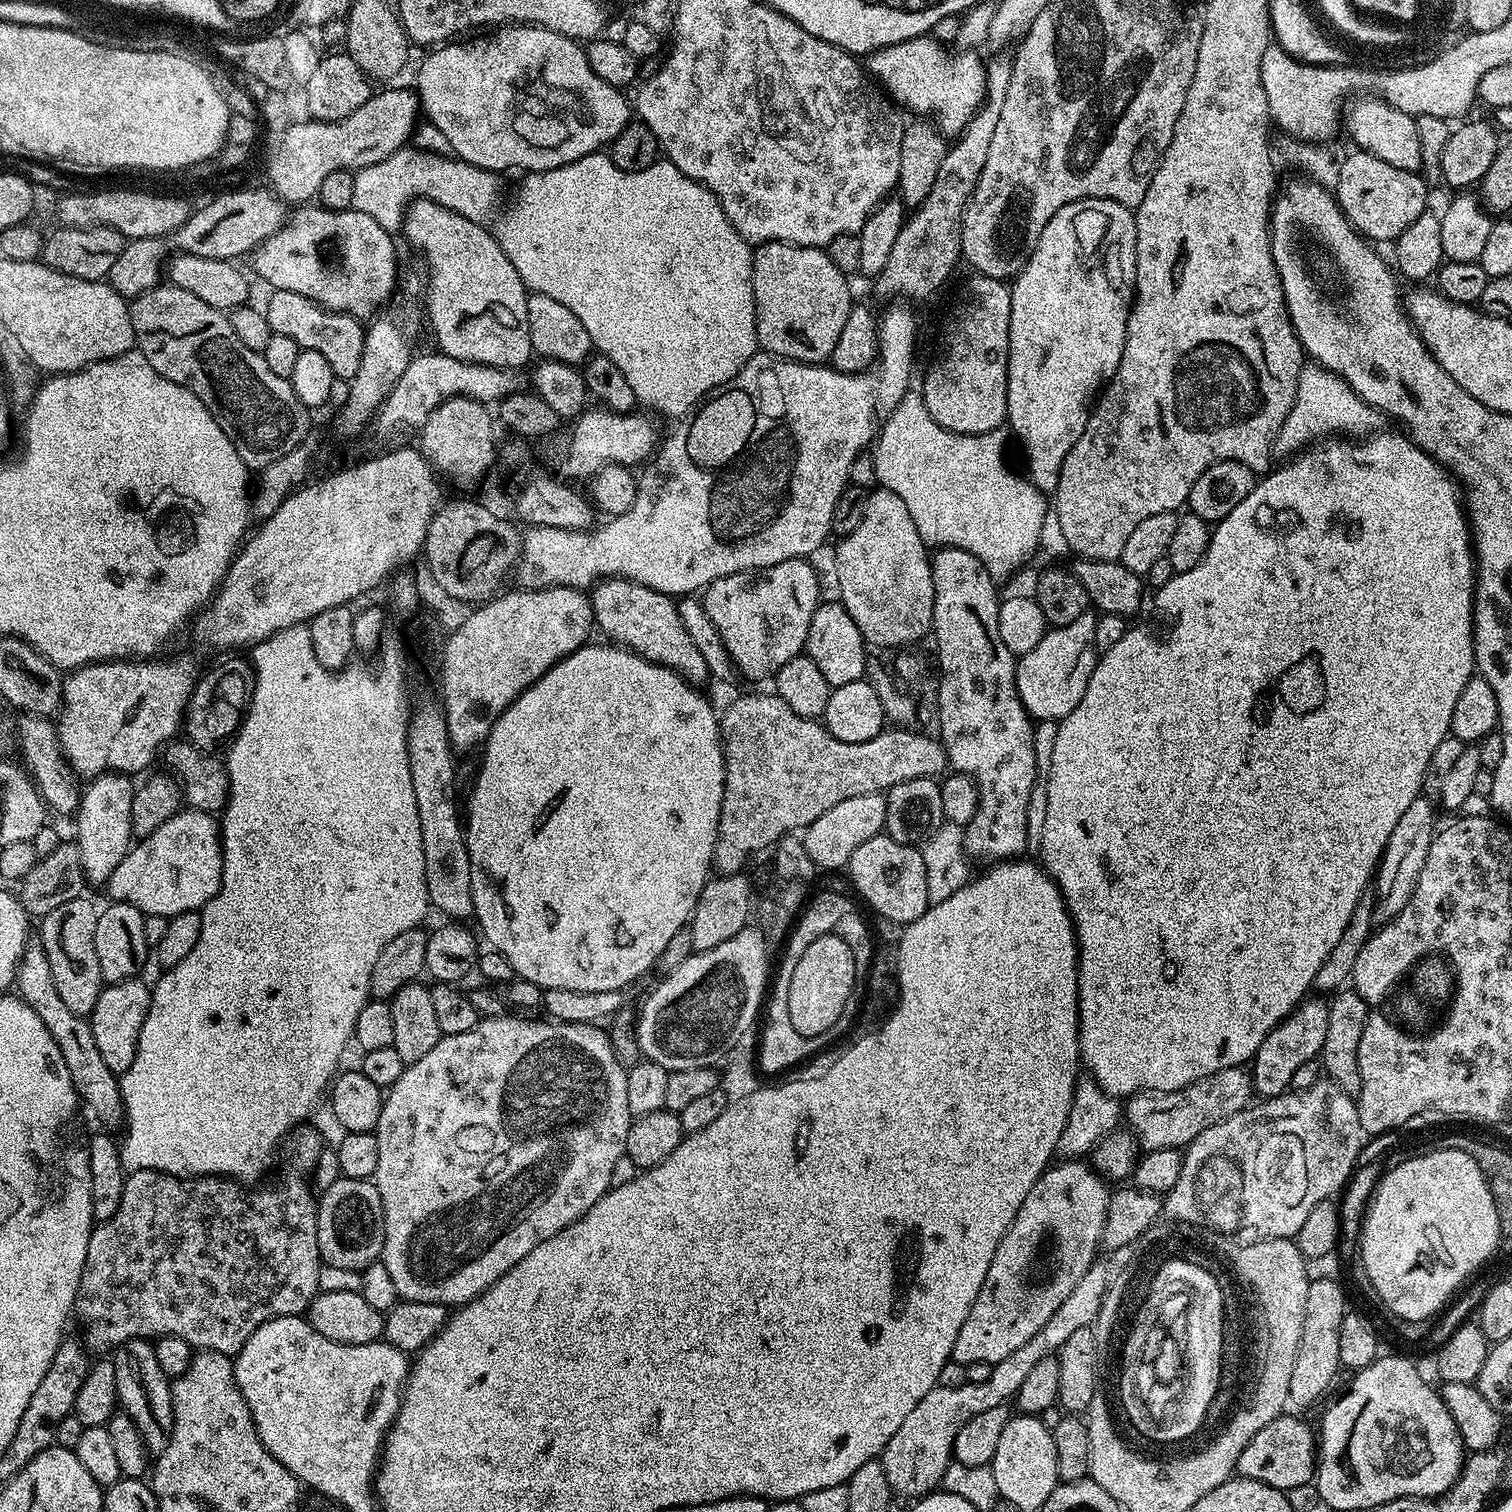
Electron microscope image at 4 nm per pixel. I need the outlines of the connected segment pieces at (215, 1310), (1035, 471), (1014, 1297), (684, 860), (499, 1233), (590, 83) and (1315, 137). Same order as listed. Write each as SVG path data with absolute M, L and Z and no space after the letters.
M305 1122L297 1124L284 1137L282 1141L283 1155L285 1152L286 1155L292 1157L289 1158L288 1165L281 1170L280 1177L273 1184L245 1186L223 1176L190 1176L185 1178L145 1168L127 1173L124 1178L122 1202L118 1202L118 1210L109 1220L99 1221L90 1234L86 1262L82 1266L80 1289L76 1292L74 1305L75 1319L80 1319L84 1324L83 1343L89 1349L95 1350L97 1348L100 1354L104 1354L109 1350L119 1348L128 1340L173 1336L174 1338L182 1338L186 1343L191 1344L193 1349L217 1352L234 1358L242 1350L246 1338L250 1338L250 1334L254 1334L254 1330L258 1330L258 1326L262 1326L279 1316L298 1316L307 1313L308 1305L320 1291L320 1269L322 1267L320 1251L318 1250L318 1226L316 1225L318 1200L314 1192L312 1196L313 1185L310 1183L310 1177L315 1173L320 1155L325 1151L326 1144L320 1137L319 1130L312 1125L312 1122Z
M1075 200L1064 204L1050 222L1046 222L1046 230L1038 238L1030 258L1024 269L1019 272L1010 284L1012 301L1010 302L1009 326L1009 358L1008 358L1008 413L1006 424L1012 427L1014 435L1020 439L1024 447L1024 460L1028 463L1027 479L1038 491L1045 494L1055 493L1058 478L1062 470L1062 462L1066 454L1082 438L1082 430L1086 430L1088 413L1104 385L1112 379L1118 370L1118 362L1122 358L1122 350L1126 342L1128 315L1132 313L1132 301L1136 294L1136 217L1133 209L1113 200Z
M1064 1158L1059 1162L1045 1168L1044 1173L1038 1178L1038 1182L1034 1182L1034 1186L1030 1186L1030 1194L1026 1194L1026 1202L1022 1202L1018 1214L1014 1214L1006 1234L998 1242L998 1250L994 1250L994 1262L990 1262L990 1270L986 1270L986 1282L982 1282L982 1290L978 1290L978 1298L974 1298L974 1306L970 1306L970 1314L966 1314L966 1322L962 1322L962 1330L958 1330L958 1342L954 1342L951 1359L960 1364L984 1362L994 1365L999 1360L1004 1360L1010 1354L1014 1354L1014 1350L1018 1350L1018 1346L1030 1342L1030 1338L1034 1338L1034 1334L1038 1334L1038 1330L1042 1330L1046 1326L1046 1322L1050 1322L1050 1314L1054 1314L1054 1310L1058 1310L1058 1306L1062 1306L1062 1302L1066 1302L1066 1298L1070 1298L1070 1290L1074 1290L1074 1286L1078 1286L1082 1274L1086 1274L1086 1270L1097 1259L1096 1247L1099 1249L1104 1239L1104 1223L1108 1213L1110 1188L1106 1186L1108 1184L1105 1177L1091 1163L1080 1158Z
M589 642L583 648L574 650L566 658L546 670L528 689L520 692L513 698L511 704L505 709L498 719L492 721L492 728L488 731L488 739L482 745L484 761L480 764L480 773L476 776L476 785L472 788L472 797L468 800L468 812L466 808L466 839L468 853L470 854L470 890L474 898L474 920L480 923L484 936L489 940L491 947L510 962L513 973L519 979L526 982L534 982L537 989L557 988L558 990L578 990L579 992L597 992L598 990L624 990L627 984L632 984L643 972L657 967L662 950L670 946L670 938L678 934L680 928L685 927L691 921L692 911L696 908L698 898L702 894L705 884L710 879L713 871L712 855L716 849L716 831L720 821L720 803L724 793L724 745L720 742L720 721L718 712L712 709L712 704L703 696L699 687L693 686L687 680L683 680L677 672L670 670L661 664L650 662L638 654L634 654L629 648L621 648L611 642Z
M524 1014L508 1015L480 1018L462 1034L441 1035L434 1050L418 1058L418 1062L407 1065L402 1078L398 1078L398 1082L387 1089L375 1131L378 1138L378 1166L374 1183L382 1198L384 1211L382 1262L386 1270L390 1270L394 1290L398 1290L401 1301L459 1306L481 1296L491 1284L502 1278L502 1274L518 1266L518 1262L522 1262L522 1258L526 1258L534 1246L546 1242L546 1238L554 1238L554 1234L580 1219L586 1210L590 1210L590 1206L594 1206L594 1202L598 1202L598 1198L605 1196L612 1187L610 1174L618 1158L626 1155L624 1143L634 1117L630 1114L630 1106L626 1106L628 1074L612 1049L611 1035L595 1024L562 1022L551 1018L527 1020Z
M530 24L500 26L489 32L492 32L489 36L480 36L477 40L466 41L465 44L448 42L443 46L433 47L429 51L432 53L421 62L420 69L416 72L414 91L420 97L420 107L423 115L426 117L427 123L433 124L438 130L442 130L446 142L450 142L453 153L459 159L497 174L503 174L507 168L524 168L525 173L545 172L546 170L554 170L558 166L566 166L570 162L578 162L578 158L582 158L591 152L599 152L605 146L611 145L612 140L618 138L618 134L622 134L622 130L630 122L629 97L627 100L621 89L610 86L602 78L598 78L594 74L594 70L590 70L587 51L577 41L558 34L549 28Z
M1270 46L1262 54L1262 86L1266 90L1268 115L1281 133L1297 140L1327 142L1342 124L1340 103L1364 80L1365 73L1351 66L1304 64L1279 46Z

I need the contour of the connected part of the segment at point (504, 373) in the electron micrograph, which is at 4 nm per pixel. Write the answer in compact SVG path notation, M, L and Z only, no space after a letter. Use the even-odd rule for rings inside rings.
M433 350L429 356L413 355L402 378L398 378L394 390L390 390L390 394L382 402L380 411L374 417L374 424L388 432L394 431L395 428L418 430L426 422L426 418L434 414L434 410L442 401L455 396L465 396L485 406L495 405L525 387L525 377L523 380L520 375L515 368L495 368L462 362L458 358L444 355L439 350Z

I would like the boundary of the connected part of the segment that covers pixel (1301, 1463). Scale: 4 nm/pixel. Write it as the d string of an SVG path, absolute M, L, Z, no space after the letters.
M1281 1414L1276 1420L1262 1426L1242 1450L1236 1463L1236 1472L1245 1480L1257 1480L1272 1488L1287 1490L1302 1486L1313 1479L1318 1459L1318 1436L1304 1420Z

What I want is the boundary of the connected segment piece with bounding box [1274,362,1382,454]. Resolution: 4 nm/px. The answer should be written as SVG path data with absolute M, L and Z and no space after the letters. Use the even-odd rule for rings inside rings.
M1312 362L1300 371L1294 406L1290 406L1290 414L1286 414L1282 430L1278 430L1274 448L1277 453L1294 454L1307 448L1309 444L1333 434L1343 434L1348 438L1364 438L1381 427L1380 420L1382 421L1381 413L1373 405L1366 403L1343 378Z

